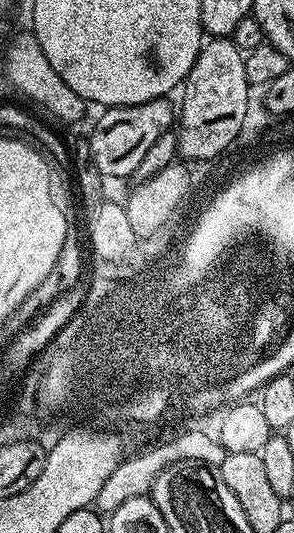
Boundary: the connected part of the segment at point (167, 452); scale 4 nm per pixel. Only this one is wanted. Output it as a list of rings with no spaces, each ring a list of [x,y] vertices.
[[[194,428],[191,432],[182,432],[172,440],[156,445],[155,448],[146,448],[143,452],[136,453],[135,456],[127,455],[116,466],[116,470],[112,470],[108,482],[100,486],[100,494],[96,501],[97,511],[109,514],[120,506],[124,506],[124,502],[128,502],[130,498],[147,495],[153,489],[158,475],[176,462],[192,460],[196,464],[217,466],[221,464],[226,453],[226,448],[220,446],[220,442],[216,442],[216,438],[209,431],[201,432],[200,429]]]

